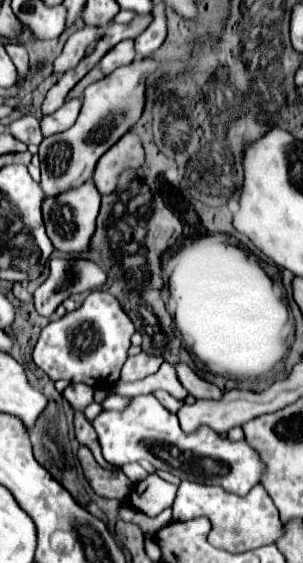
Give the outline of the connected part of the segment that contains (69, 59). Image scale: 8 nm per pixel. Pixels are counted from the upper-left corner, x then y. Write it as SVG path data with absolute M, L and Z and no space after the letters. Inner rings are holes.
M84 26L82 30L74 32L68 42L64 44L64 50L62 54L54 60L54 72L62 74L70 68L74 68L78 64L78 60L84 58L84 52L86 48L102 34L102 28L96 28L96 26Z

